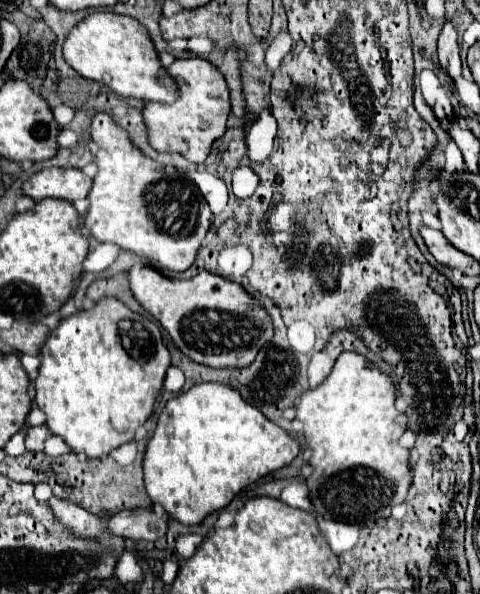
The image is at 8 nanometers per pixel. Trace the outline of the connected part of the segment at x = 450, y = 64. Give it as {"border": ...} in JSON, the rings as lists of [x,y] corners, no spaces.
{"border":[[[446,23],[440,41],[438,41],[438,59],[440,67],[446,69],[446,73],[456,81],[462,75],[462,63],[460,63],[460,45],[458,45],[458,35],[452,23]]]}

